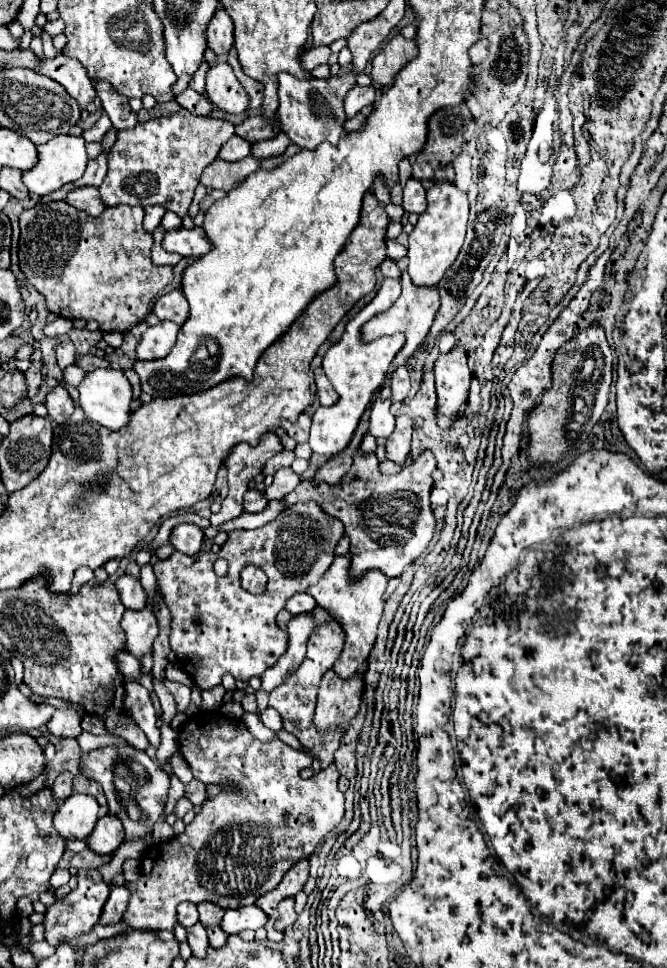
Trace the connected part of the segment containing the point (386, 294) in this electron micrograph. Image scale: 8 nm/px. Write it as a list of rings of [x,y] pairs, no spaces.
[[[384,278],[382,286],[378,288],[374,300],[370,304],[366,304],[348,324],[346,330],[340,338],[338,344],[330,346],[330,350],[326,352],[324,360],[322,360],[322,370],[328,376],[328,380],[332,382],[334,390],[338,392],[338,402],[330,408],[318,408],[312,416],[312,428],[310,428],[310,444],[314,448],[314,452],[318,454],[326,454],[326,456],[334,456],[338,452],[342,452],[358,422],[360,416],[364,414],[364,410],[368,408],[368,404],[374,400],[376,396],[376,388],[382,386],[384,376],[388,376],[388,368],[396,356],[396,352],[404,346],[404,336],[394,334],[394,336],[384,336],[380,340],[374,340],[370,344],[364,344],[360,340],[360,326],[368,320],[374,318],[376,314],[388,310],[392,306],[392,302],[396,302],[396,298],[400,296],[400,280],[392,280],[392,278]]]

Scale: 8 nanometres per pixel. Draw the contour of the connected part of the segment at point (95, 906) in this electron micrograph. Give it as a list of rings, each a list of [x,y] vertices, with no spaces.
[[[98,870],[92,872],[80,872],[78,876],[78,888],[72,890],[66,898],[54,902],[44,916],[44,928],[46,928],[46,942],[52,946],[58,946],[62,938],[74,938],[78,934],[90,932],[92,926],[98,922],[100,912],[110,896],[110,886],[104,882],[102,874]]]

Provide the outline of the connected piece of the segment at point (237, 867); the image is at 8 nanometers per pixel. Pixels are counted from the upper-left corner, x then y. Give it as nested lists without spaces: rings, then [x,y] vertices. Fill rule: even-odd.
[[[196,712],[186,718],[178,734],[180,754],[190,764],[194,778],[204,784],[240,784],[240,792],[228,792],[220,788],[220,794],[206,800],[196,812],[194,820],[186,824],[186,830],[166,842],[154,844],[146,850],[140,860],[140,878],[136,882],[124,882],[130,890],[128,908],[124,922],[130,928],[142,930],[172,930],[176,920],[176,906],[182,900],[204,902],[214,900],[222,908],[236,908],[254,904],[264,892],[274,890],[284,872],[300,858],[308,858],[316,844],[332,832],[344,816],[344,794],[338,790],[338,770],[330,764],[308,780],[300,778],[300,752],[294,752],[282,740],[260,742],[256,740],[246,724],[238,718]]]

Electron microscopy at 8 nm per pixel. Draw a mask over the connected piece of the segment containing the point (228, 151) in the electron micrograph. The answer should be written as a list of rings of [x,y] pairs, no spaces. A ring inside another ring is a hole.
[[[234,134],[232,140],[228,140],[228,144],[222,144],[218,158],[228,160],[228,162],[236,162],[236,160],[246,158],[248,154],[250,154],[250,142]]]

